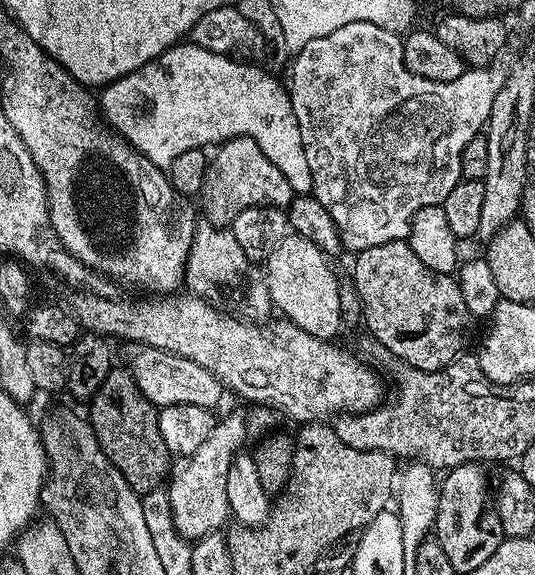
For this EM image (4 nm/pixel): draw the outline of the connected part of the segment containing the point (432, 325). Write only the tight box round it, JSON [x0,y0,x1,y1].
[351,239,471,371]

